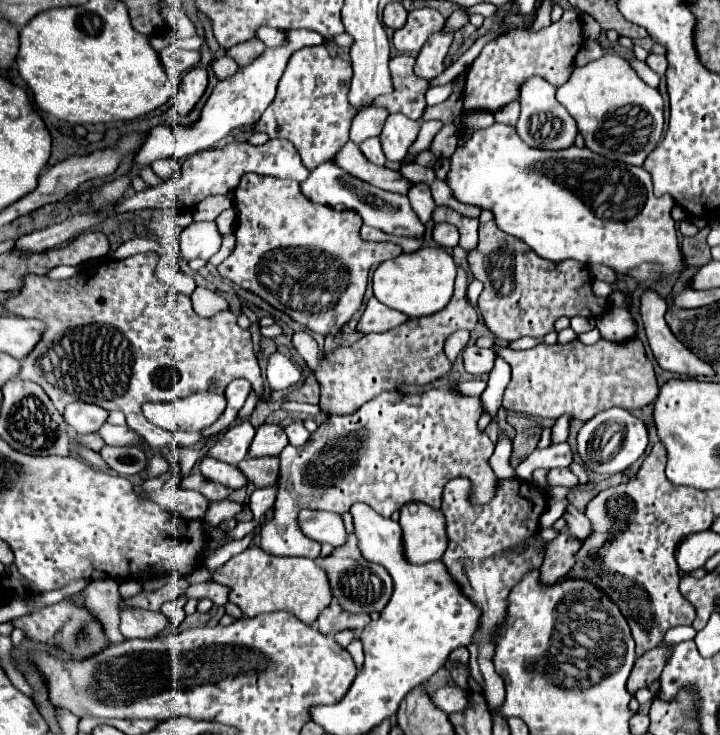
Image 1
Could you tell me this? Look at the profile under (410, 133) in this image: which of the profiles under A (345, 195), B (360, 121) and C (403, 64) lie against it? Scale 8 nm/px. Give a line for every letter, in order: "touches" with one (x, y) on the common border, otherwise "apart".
A: apart
B: touches (384, 124)
C: touches (406, 115)

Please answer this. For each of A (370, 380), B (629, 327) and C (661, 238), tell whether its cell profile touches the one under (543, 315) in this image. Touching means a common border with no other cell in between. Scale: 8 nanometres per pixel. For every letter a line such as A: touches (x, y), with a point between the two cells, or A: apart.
A: touches (479, 312)
B: touches (603, 313)
C: touches (534, 250)

